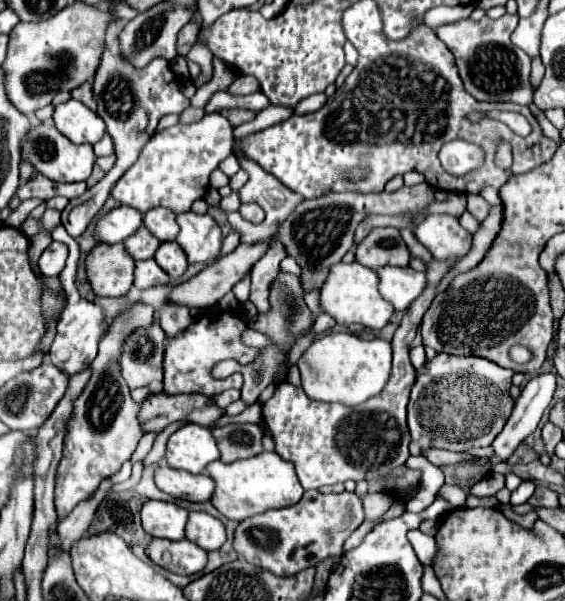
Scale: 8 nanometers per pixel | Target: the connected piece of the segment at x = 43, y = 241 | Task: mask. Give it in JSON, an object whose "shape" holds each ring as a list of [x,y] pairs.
{"shape":[[[41,231],[31,238],[28,250],[30,265],[35,273],[40,273],[38,268],[38,260],[44,250],[52,242],[52,237],[46,231]]]}

